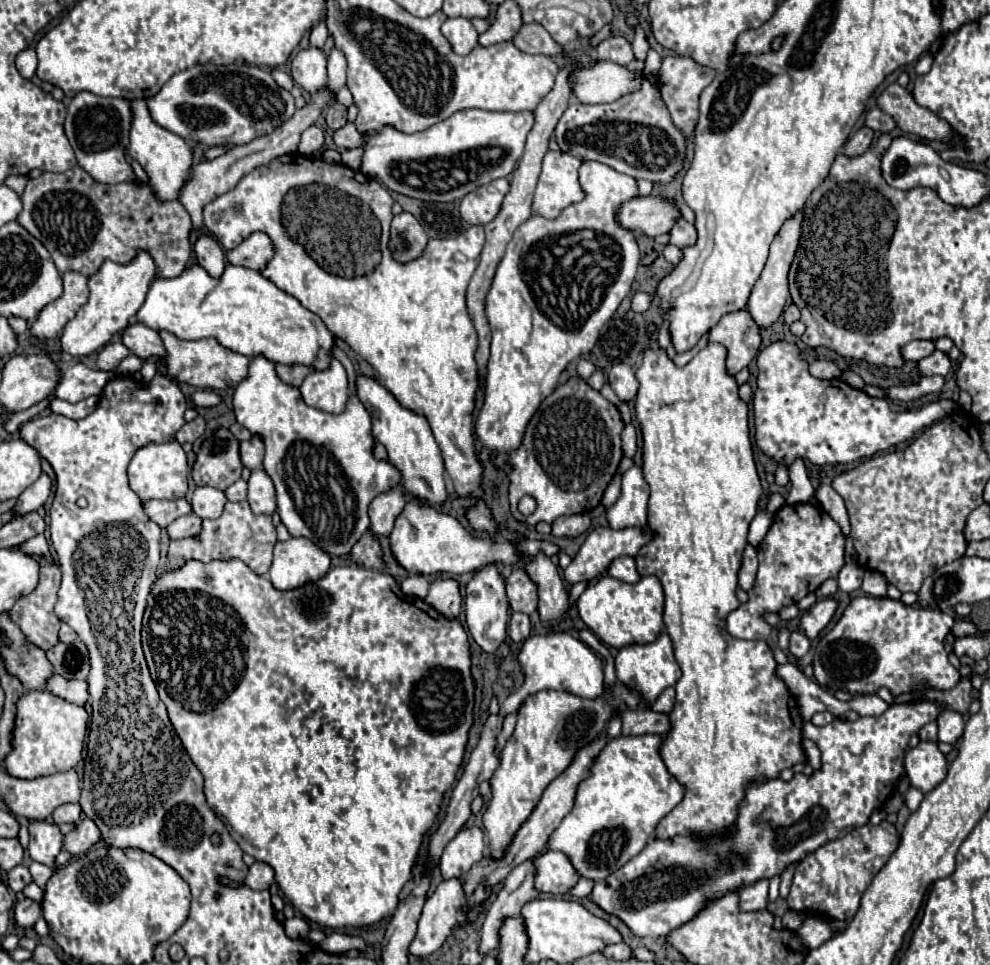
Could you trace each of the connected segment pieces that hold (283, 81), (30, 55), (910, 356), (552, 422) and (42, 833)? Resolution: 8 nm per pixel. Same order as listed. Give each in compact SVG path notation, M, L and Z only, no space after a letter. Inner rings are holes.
M273 69L271 71L271 75L273 75L273 79L275 79L275 83L279 85L279 87L283 87L283 89L287 89L287 91L291 91L293 89L293 79L291 79L291 75L287 73L287 71L283 71L283 69Z
M25 49L17 55L17 69L19 73L25 77L25 79L31 79L37 71L37 55L35 55L35 49Z
M911 341L901 349L901 357L905 361L921 361L923 357L931 355L935 351L935 345L931 341Z
M571 377L565 385L559 385L549 397L543 399L537 413L531 417L523 441L517 449L509 451L509 503L511 513L517 521L527 525L537 525L539 521L553 523L561 515L575 515L575 513L589 513L593 511L603 497L605 487L617 473L621 461L621 435L623 421L613 403L601 397L599 391L591 389L583 379ZM523 495L529 495L537 501L537 509L533 515L523 517L517 509L517 503Z
M31 821L29 825L29 855L33 861L53 867L57 853L61 851L63 835L51 821Z

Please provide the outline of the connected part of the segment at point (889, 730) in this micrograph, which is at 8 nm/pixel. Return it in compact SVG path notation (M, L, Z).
M961 679L953 689L941 693L933 689L925 689L923 699L913 703L895 703L877 717L859 717L857 721L835 719L825 727L817 727L811 721L803 725L803 735L817 743L821 751L821 769L813 773L813 777L805 777L803 773L795 773L793 781L767 781L765 785L753 785L745 793L745 801L739 809L737 831L729 837L713 837L709 841L697 841L693 837L675 837L673 841L651 839L645 849L625 863L621 869L611 873L607 879L597 881L589 899L599 905L605 913L619 917L635 935L639 937L665 937L677 925L683 925L709 901L709 897L721 897L727 891L741 889L757 879L771 879L773 875L781 875L789 863L801 861L813 849L821 847L825 841L837 839L847 831L861 827L869 821L873 809L881 807L885 799L895 793L899 779L905 775L903 755L909 745L909 737L917 733L925 723L935 721L939 715L939 707L933 701L943 701L947 709L967 713L971 705L971 681Z

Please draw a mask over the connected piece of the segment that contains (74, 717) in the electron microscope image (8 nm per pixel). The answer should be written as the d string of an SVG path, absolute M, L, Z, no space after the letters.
M47 689L27 691L17 701L17 717L11 737L11 753L5 757L3 767L11 777L37 779L73 769L81 761L83 741L87 737L89 715L83 707L69 703Z

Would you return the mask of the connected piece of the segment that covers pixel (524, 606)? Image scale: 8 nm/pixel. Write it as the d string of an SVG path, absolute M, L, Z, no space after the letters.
M515 567L513 573L507 577L507 599L511 611L521 611L531 615L537 609L537 587L519 567Z

